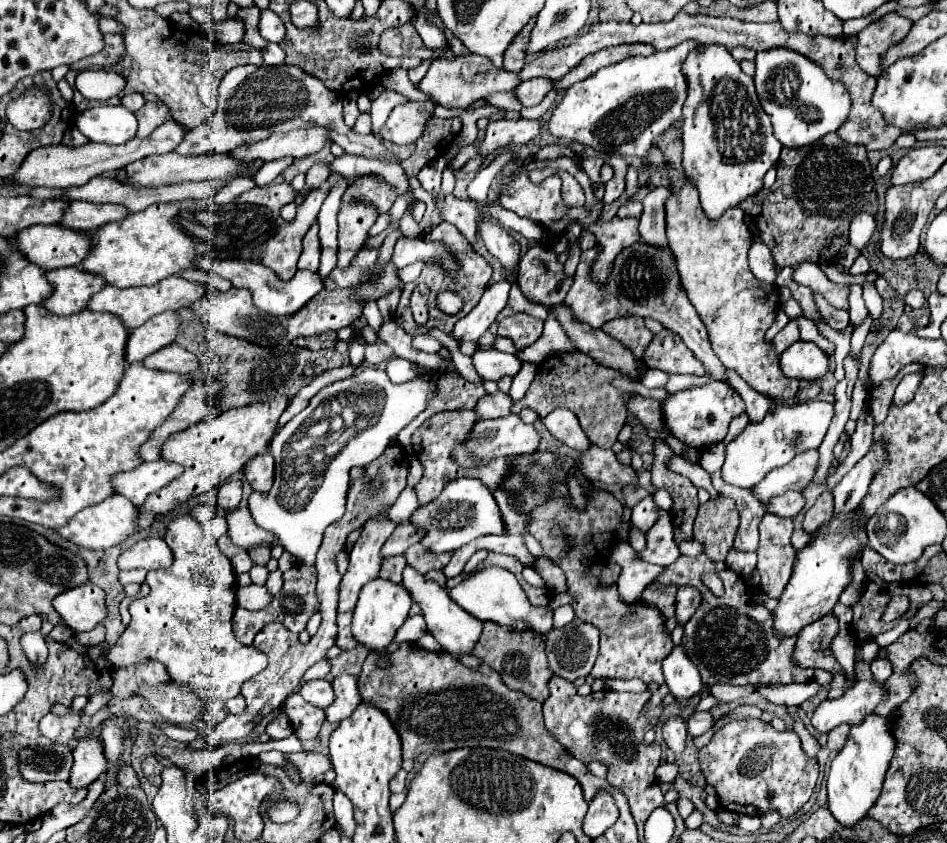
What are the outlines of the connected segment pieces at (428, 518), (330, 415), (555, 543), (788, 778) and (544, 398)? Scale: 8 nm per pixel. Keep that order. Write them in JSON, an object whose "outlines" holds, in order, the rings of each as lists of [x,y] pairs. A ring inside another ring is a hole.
{"outlines":[[[[458,477],[446,483],[444,491],[430,501],[428,505],[420,505],[412,517],[410,523],[414,523],[418,529],[424,529],[424,541],[430,541],[432,553],[446,553],[456,551],[462,545],[474,541],[480,535],[506,535],[506,525],[502,519],[502,513],[484,483],[470,477]]],[[[362,369],[350,379],[318,391],[310,405],[288,421],[270,443],[276,471],[294,475],[276,475],[270,493],[254,491],[248,497],[256,525],[276,535],[278,543],[298,561],[314,565],[324,529],[344,515],[350,467],[372,463],[410,421],[426,411],[428,403],[438,395],[438,377],[430,375],[416,375],[396,385],[388,379],[386,371]]],[[[576,465],[568,469],[568,473],[566,473],[566,479],[564,479],[564,481],[560,479],[560,481],[556,481],[556,483],[550,483],[550,487],[552,487],[552,495],[554,495],[554,497],[550,497],[550,503],[544,503],[544,505],[538,505],[538,507],[534,507],[534,509],[532,509],[532,513],[530,513],[530,519],[528,519],[528,531],[530,531],[530,533],[532,533],[534,537],[536,537],[536,541],[538,541],[540,545],[542,545],[542,549],[544,549],[544,555],[546,555],[546,557],[552,557],[552,561],[554,561],[554,563],[556,563],[556,565],[558,565],[558,567],[560,567],[560,569],[564,571],[564,575],[566,575],[566,587],[568,587],[568,591],[566,591],[566,593],[568,593],[568,595],[572,597],[572,603],[570,603],[570,605],[572,605],[572,609],[574,609],[574,613],[576,613],[576,617],[578,617],[578,619],[582,619],[582,621],[586,621],[586,623],[592,623],[592,625],[596,625],[596,627],[600,629],[600,653],[598,653],[598,659],[596,659],[596,665],[594,665],[594,669],[592,669],[592,673],[590,673],[590,675],[592,675],[594,679],[600,679],[600,677],[620,677],[620,679],[634,679],[634,677],[638,677],[638,679],[642,679],[644,683],[656,683],[656,685],[662,685],[662,683],[664,683],[664,677],[662,677],[662,669],[660,669],[660,663],[662,663],[662,659],[664,659],[664,655],[668,655],[668,651],[670,651],[670,649],[674,647],[674,643],[672,643],[672,635],[670,635],[670,633],[666,631],[666,627],[664,627],[664,623],[666,623],[666,619],[664,619],[664,615],[662,615],[662,611],[660,611],[658,607],[654,607],[654,605],[646,605],[644,601],[636,601],[636,603],[626,603],[626,601],[622,601],[622,599],[618,597],[618,589],[616,589],[616,585],[614,585],[614,583],[612,583],[612,585],[602,585],[602,583],[600,583],[600,575],[602,575],[602,569],[604,569],[604,567],[608,565],[608,555],[610,555],[610,551],[612,551],[612,547],[614,547],[614,545],[616,545],[616,543],[620,541],[620,537],[622,537],[622,541],[628,541],[628,537],[630,537],[630,523],[622,523],[622,511],[624,511],[624,507],[622,507],[622,503],[620,503],[620,501],[618,501],[618,499],[616,499],[616,497],[614,497],[612,493],[608,493],[608,491],[604,491],[604,489],[596,489],[596,487],[594,487],[594,485],[592,485],[592,483],[590,483],[590,481],[588,481],[588,479],[586,479],[586,477],[582,475],[582,473],[580,473],[580,469],[578,469]],[[570,475],[576,475],[576,477],[580,479],[580,485],[582,485],[582,489],[584,489],[584,493],[588,495],[588,503],[586,503],[586,507],[584,507],[584,509],[578,509],[578,507],[574,507],[574,505],[572,505],[572,501],[568,499],[568,497],[570,497],[570,489],[568,489],[568,481],[566,481],[566,479],[568,479]]],[[[740,719],[740,721],[726,721],[710,739],[708,745],[704,745],[700,751],[698,751],[698,763],[700,763],[700,769],[702,773],[706,775],[706,781],[710,785],[716,787],[718,791],[718,799],[720,799],[720,805],[726,809],[726,811],[736,811],[736,813],[746,813],[746,815],[762,815],[770,809],[776,809],[780,811],[782,817],[788,817],[788,815],[794,815],[796,811],[802,809],[802,805],[810,799],[812,791],[814,791],[814,785],[816,785],[816,779],[818,779],[818,761],[814,757],[808,757],[800,745],[800,737],[796,733],[778,733],[770,723],[764,723],[764,721],[758,721],[758,719]]],[[[560,351],[554,357],[546,359],[542,363],[542,369],[544,371],[538,373],[540,383],[532,385],[530,393],[526,393],[524,399],[520,403],[516,403],[514,411],[518,413],[520,407],[526,405],[526,407],[532,407],[540,417],[546,417],[554,409],[566,407],[578,417],[580,427],[584,429],[584,433],[588,435],[592,445],[610,449],[616,443],[618,433],[626,421],[626,413],[628,413],[626,401],[628,401],[628,397],[632,397],[632,393],[626,393],[626,391],[614,387],[612,381],[618,377],[624,377],[624,379],[632,379],[632,377],[626,377],[618,369],[598,365],[594,359],[590,359],[590,355],[586,355],[582,351],[574,351],[574,353]]]]}

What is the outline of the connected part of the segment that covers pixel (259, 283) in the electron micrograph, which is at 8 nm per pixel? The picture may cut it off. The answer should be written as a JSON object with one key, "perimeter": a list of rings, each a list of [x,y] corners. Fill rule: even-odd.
{"perimeter":[[[204,255],[204,259],[200,259],[200,267],[198,269],[204,269],[204,271],[212,271],[228,281],[232,281],[234,287],[240,287],[240,289],[246,289],[252,293],[252,301],[254,301],[254,307],[268,313],[268,315],[274,315],[274,317],[288,317],[288,315],[294,315],[296,311],[300,311],[312,297],[316,297],[324,285],[322,285],[322,279],[318,273],[312,273],[312,271],[296,271],[296,275],[288,281],[280,279],[272,269],[264,267],[264,265],[256,265],[256,263],[244,263],[242,259],[220,259],[220,263],[212,263],[212,259],[208,255]]]}

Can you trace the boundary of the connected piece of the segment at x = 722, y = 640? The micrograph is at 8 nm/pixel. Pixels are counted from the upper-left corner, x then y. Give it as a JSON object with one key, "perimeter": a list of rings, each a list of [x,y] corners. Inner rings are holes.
{"perimeter":[[[680,557],[678,561],[674,561],[672,565],[666,567],[666,571],[656,577],[660,583],[676,583],[676,585],[692,585],[698,591],[702,591],[702,605],[700,609],[690,617],[690,621],[684,627],[684,647],[690,655],[690,659],[694,661],[694,665],[700,671],[702,683],[704,685],[718,685],[718,683],[728,683],[728,685],[748,685],[748,683],[808,683],[812,681],[814,669],[804,669],[798,663],[794,663],[792,655],[794,655],[794,647],[796,647],[796,639],[798,635],[792,637],[780,637],[774,629],[774,617],[772,611],[766,611],[766,607],[762,603],[756,601],[756,597],[762,593],[760,587],[756,585],[748,585],[744,583],[744,579],[740,575],[736,575],[732,569],[728,569],[724,563],[714,563],[712,559],[706,557]],[[706,573],[716,573],[722,581],[724,581],[724,595],[716,597],[704,583],[702,577]]]}

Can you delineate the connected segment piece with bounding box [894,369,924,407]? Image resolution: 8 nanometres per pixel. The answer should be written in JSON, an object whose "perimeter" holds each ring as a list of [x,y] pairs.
{"perimeter":[[[924,369],[922,371],[916,371],[916,373],[908,373],[904,375],[904,379],[898,383],[896,387],[896,393],[894,393],[894,405],[902,407],[904,403],[910,403],[912,401],[912,395],[916,395],[918,387],[920,387],[920,381],[924,377]]]}

